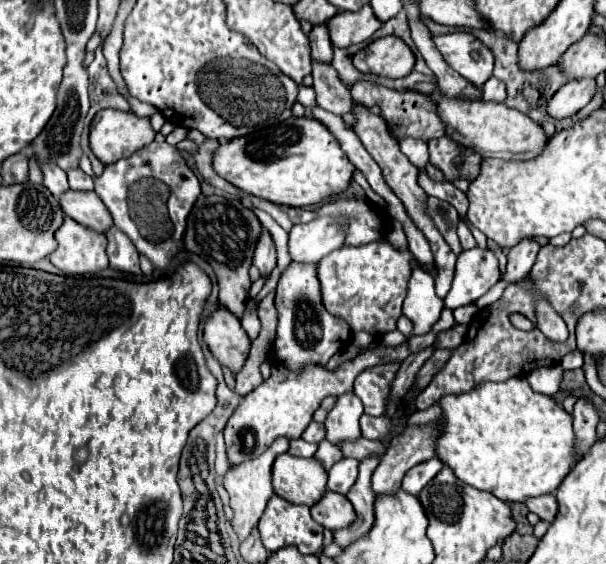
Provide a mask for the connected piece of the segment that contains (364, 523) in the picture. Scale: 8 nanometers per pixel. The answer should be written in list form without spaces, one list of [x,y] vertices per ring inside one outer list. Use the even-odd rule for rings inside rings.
[[[366,458],[360,462],[360,474],[356,484],[352,486],[348,500],[352,502],[354,510],[356,510],[356,520],[342,530],[334,532],[334,542],[340,546],[350,546],[354,544],[354,540],[360,540],[362,536],[366,536],[374,524],[374,492],[370,492],[370,480],[372,480],[372,472],[378,466],[378,458]]]

